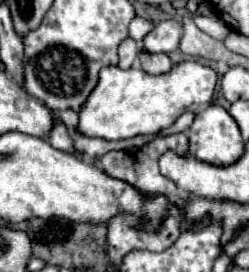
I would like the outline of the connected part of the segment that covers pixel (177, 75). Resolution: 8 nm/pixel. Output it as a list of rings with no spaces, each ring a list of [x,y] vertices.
[[[195,60],[179,62],[169,72],[151,76],[139,66],[127,70],[107,66],[99,74],[99,84],[79,112],[79,132],[103,140],[121,140],[137,134],[153,134],[171,126],[185,112],[199,112],[213,100],[217,72]]]

